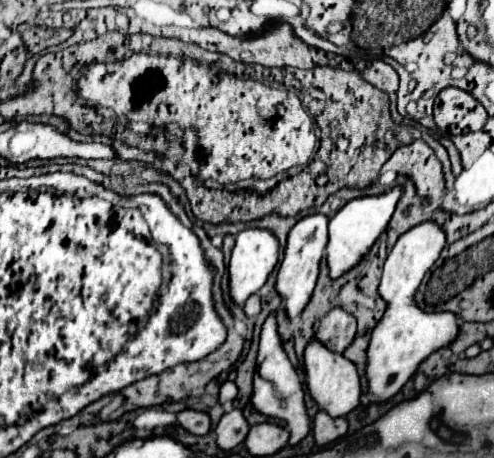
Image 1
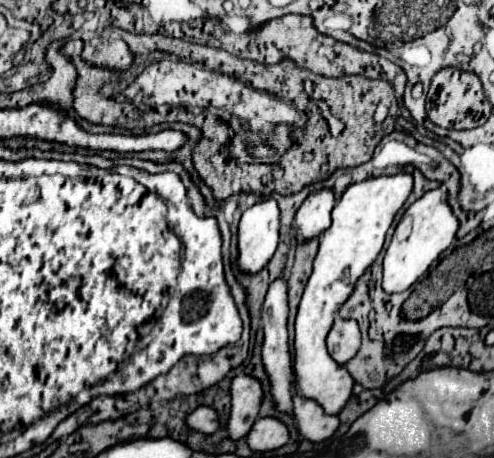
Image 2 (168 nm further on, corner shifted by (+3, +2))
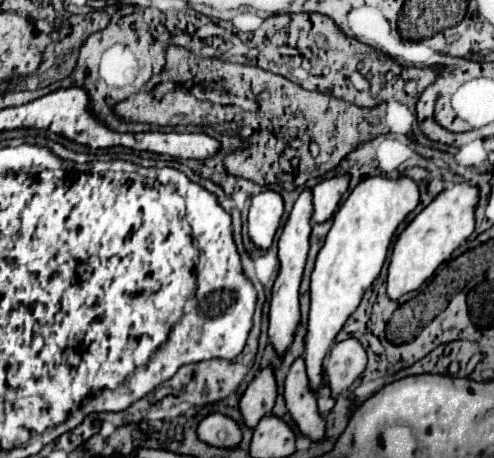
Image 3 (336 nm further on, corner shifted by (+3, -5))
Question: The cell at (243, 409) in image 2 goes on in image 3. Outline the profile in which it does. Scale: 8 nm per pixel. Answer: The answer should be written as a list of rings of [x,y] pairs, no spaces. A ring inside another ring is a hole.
[[[265,366],[241,396],[239,408],[249,428],[255,428],[265,414],[271,414],[277,398],[277,382],[273,366]]]

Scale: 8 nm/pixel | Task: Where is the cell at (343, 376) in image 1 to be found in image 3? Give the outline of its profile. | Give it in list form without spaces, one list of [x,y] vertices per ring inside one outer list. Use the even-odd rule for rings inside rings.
[[[369,176],[355,186],[355,190],[349,194],[349,198],[333,218],[333,226],[311,274],[311,310],[303,354],[309,384],[319,394],[321,412],[329,412],[335,404],[329,388],[323,382],[323,360],[345,320],[357,310],[365,290],[379,276],[397,228],[403,224],[409,212],[415,210],[417,204],[419,188],[411,178],[399,176],[395,180],[389,180],[383,176]]]

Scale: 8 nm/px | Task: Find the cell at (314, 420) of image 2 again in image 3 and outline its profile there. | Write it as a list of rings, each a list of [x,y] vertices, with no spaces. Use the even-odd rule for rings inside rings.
[[[299,356],[285,378],[285,404],[297,422],[299,430],[311,440],[321,440],[325,434],[325,420],[317,410],[317,396],[309,386],[309,378],[305,374],[303,356]]]

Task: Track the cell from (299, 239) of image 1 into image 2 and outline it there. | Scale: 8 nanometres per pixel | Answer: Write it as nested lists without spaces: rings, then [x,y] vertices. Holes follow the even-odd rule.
[[[329,189],[311,193],[295,213],[293,237],[297,241],[311,241],[319,237],[331,225],[333,207],[335,207],[335,199]]]

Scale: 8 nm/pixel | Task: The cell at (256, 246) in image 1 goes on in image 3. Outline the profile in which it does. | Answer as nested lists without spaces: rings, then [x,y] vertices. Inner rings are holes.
[[[265,190],[251,198],[249,236],[257,248],[269,248],[283,216],[283,198],[275,190]]]

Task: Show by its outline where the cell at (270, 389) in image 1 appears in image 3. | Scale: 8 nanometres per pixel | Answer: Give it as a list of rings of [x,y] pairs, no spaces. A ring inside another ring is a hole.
[[[305,188],[299,198],[295,200],[295,206],[285,222],[283,234],[279,238],[279,262],[281,270],[275,278],[273,286],[273,298],[271,298],[271,310],[269,310],[269,340],[279,356],[283,356],[285,348],[293,340],[293,332],[299,324],[299,284],[305,268],[305,260],[309,254],[309,234],[311,234],[311,214],[313,214],[313,190]]]

